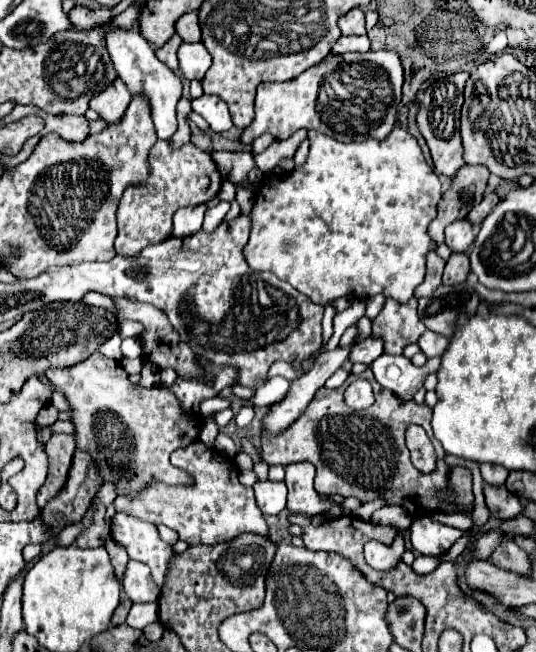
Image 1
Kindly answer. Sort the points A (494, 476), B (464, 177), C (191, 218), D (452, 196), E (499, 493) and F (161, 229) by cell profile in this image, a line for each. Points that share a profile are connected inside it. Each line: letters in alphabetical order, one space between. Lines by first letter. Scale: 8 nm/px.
A
B D
C
E
F

